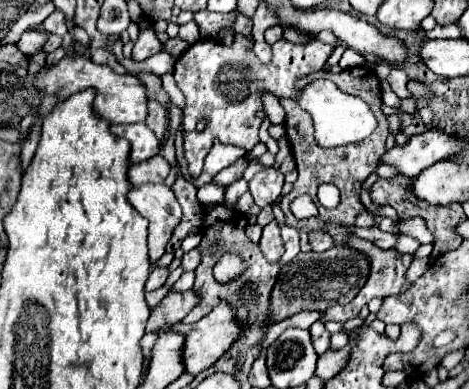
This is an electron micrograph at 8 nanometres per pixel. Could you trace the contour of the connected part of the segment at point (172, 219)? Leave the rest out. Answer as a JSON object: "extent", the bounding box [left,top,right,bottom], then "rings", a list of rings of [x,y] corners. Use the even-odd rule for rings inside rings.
{"extent":[129,184,181,262],"rings":[[[143,184],[129,192],[133,208],[149,220],[149,258],[155,262],[165,254],[165,246],[181,222],[181,206],[173,190],[165,184]]]}

